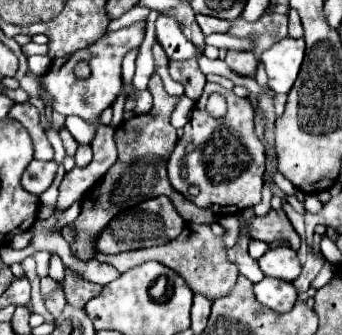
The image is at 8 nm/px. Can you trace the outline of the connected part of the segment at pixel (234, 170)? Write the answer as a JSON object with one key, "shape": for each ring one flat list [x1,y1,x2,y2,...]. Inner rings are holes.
{"shape":[[208,83,204,87,202,97,194,105,192,119,186,123,182,139,176,143,168,159,168,179,172,187,184,197,190,197,198,207,212,209,216,217,230,215,234,211,242,211,246,207,256,205,262,199,262,177,266,171,266,157,264,157,264,147,254,133,252,117,254,117,254,105,250,99,238,97,216,83],[210,93,222,93,226,97,228,113,224,119,212,119,206,113,206,99],[190,141,196,143,194,153,184,151],[182,167,186,167,188,181,182,179,180,175],[188,185,198,185,200,195,192,197,188,193]]}

